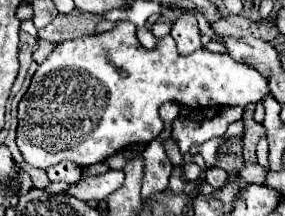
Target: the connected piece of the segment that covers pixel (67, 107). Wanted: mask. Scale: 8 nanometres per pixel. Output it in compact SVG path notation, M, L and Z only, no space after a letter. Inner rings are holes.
M116 22L116 26L100 36L82 36L82 38L74 38L74 40L64 40L60 42L52 52L50 56L38 66L36 74L32 76L32 82L24 94L24 98L20 100L20 106L18 106L18 132L16 132L16 142L18 142L18 148L22 150L24 158L28 164L36 166L36 168L50 168L54 164L60 164L64 160L70 160L70 162L76 162L78 166L92 166L96 162L104 162L106 158L114 156L116 152L120 150L126 150L128 146L132 144L148 144L152 142L164 128L164 122L160 120L158 116L158 106L164 104L164 102L176 102L178 106L186 106L186 108L196 108L196 110L204 110L204 108L222 108L222 106L246 106L250 102L260 102L262 96L268 94L268 82L264 82L264 76L262 74L256 74L256 70L252 70L250 66L244 66L236 60L232 60L228 54L212 54L204 48L192 52L192 54L180 54L178 48L176 48L176 42L172 36L164 36L164 38L158 38L158 44L156 48L148 50L140 44L138 36L136 36L136 26L132 22Z

